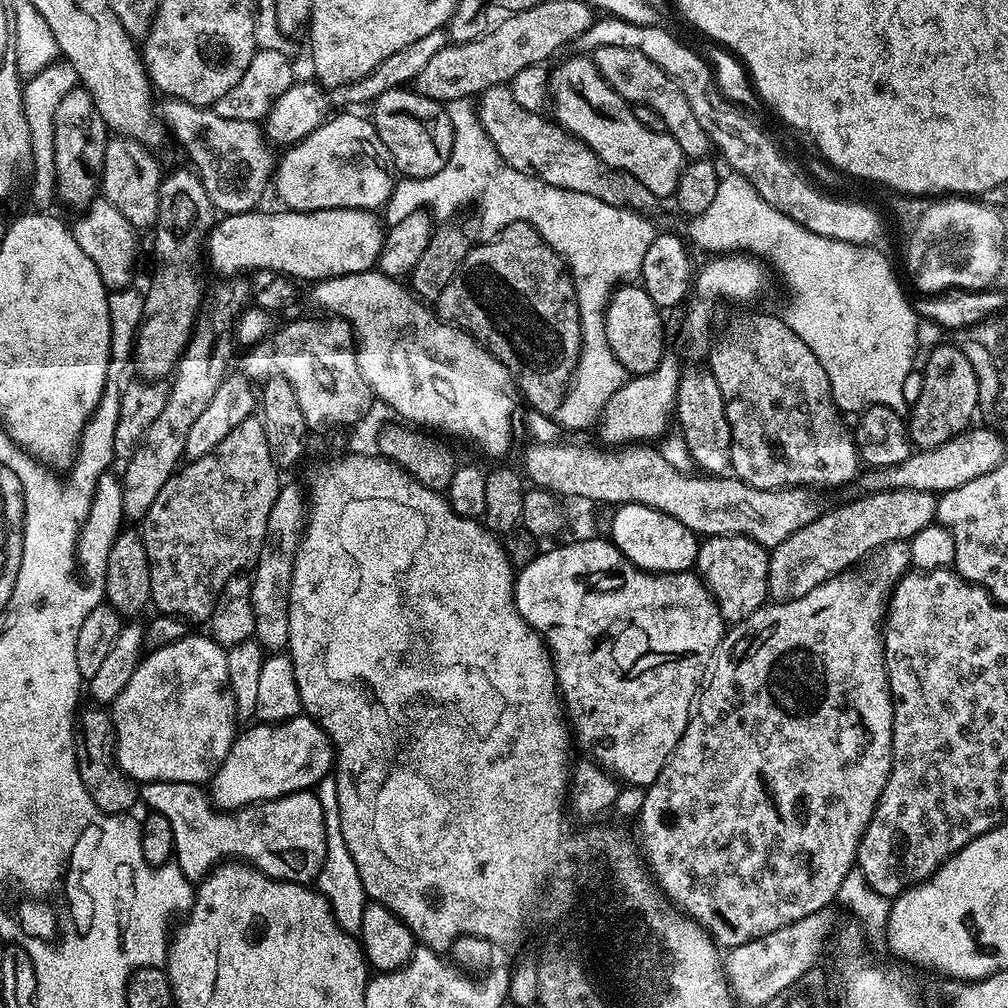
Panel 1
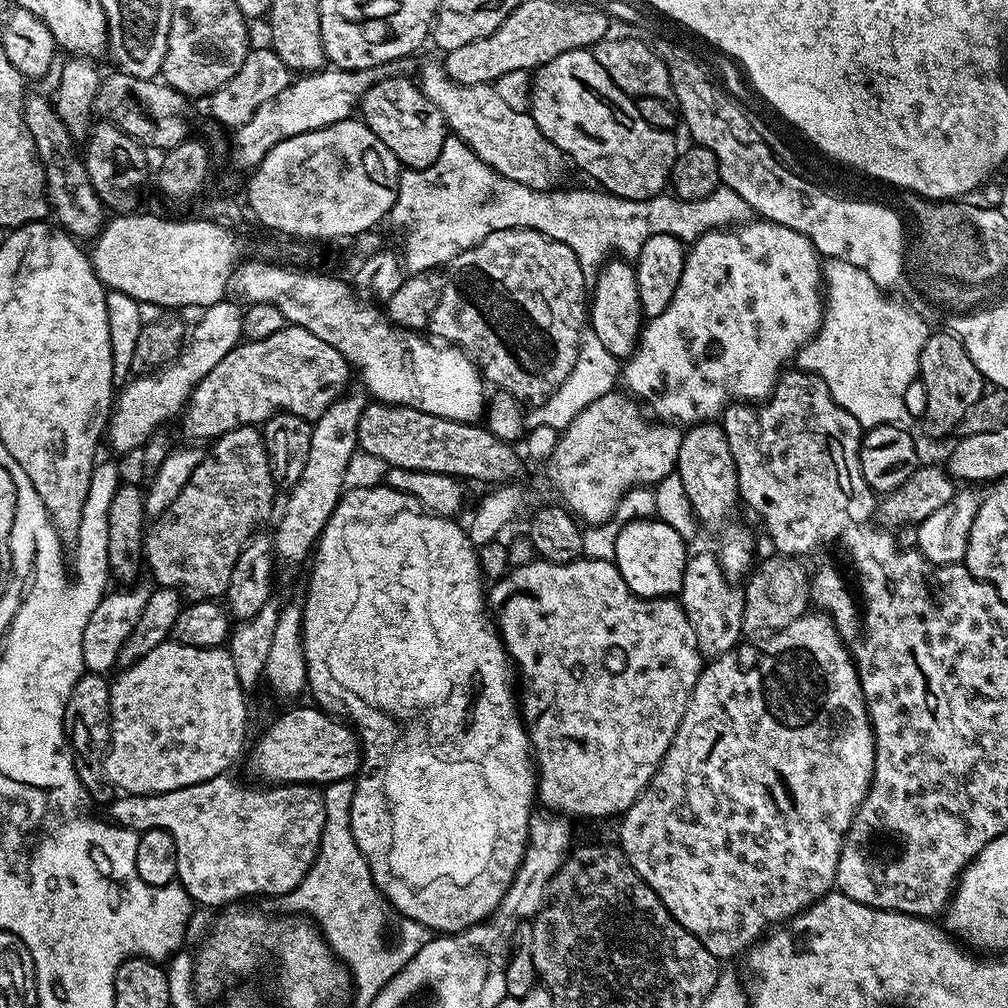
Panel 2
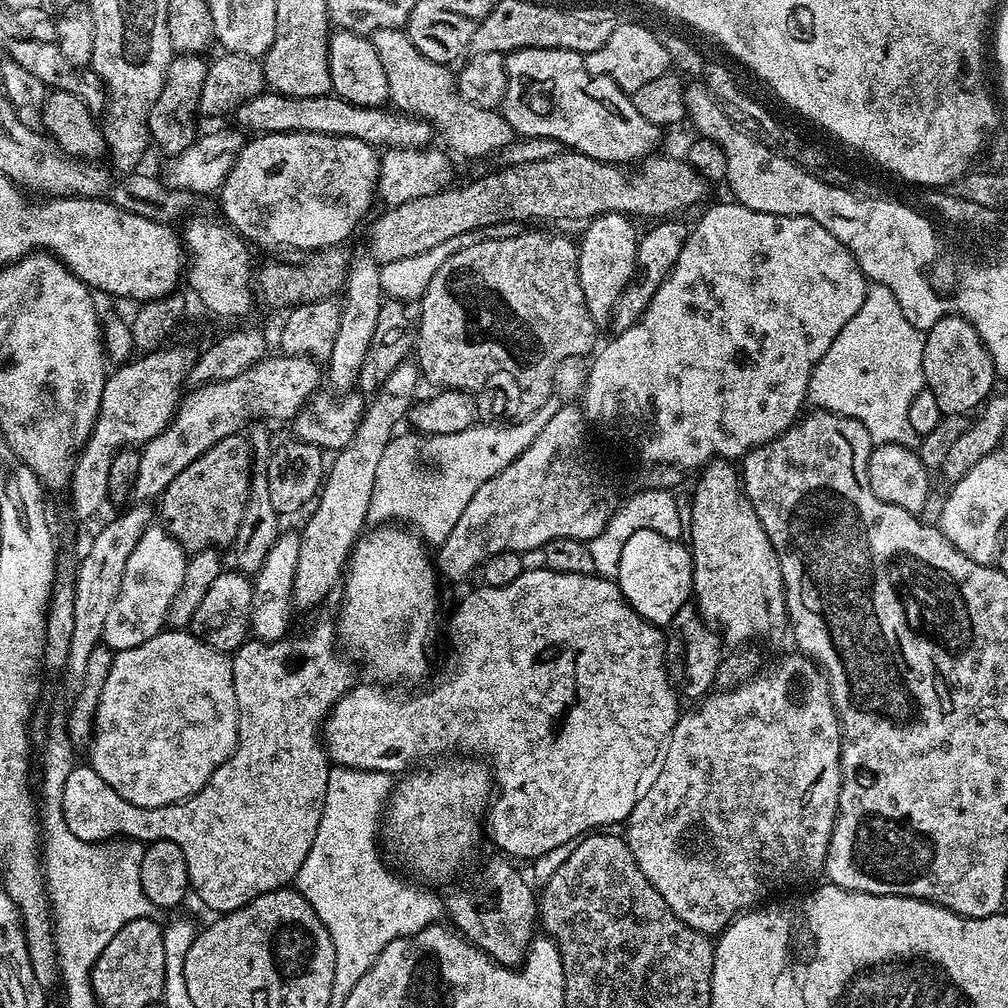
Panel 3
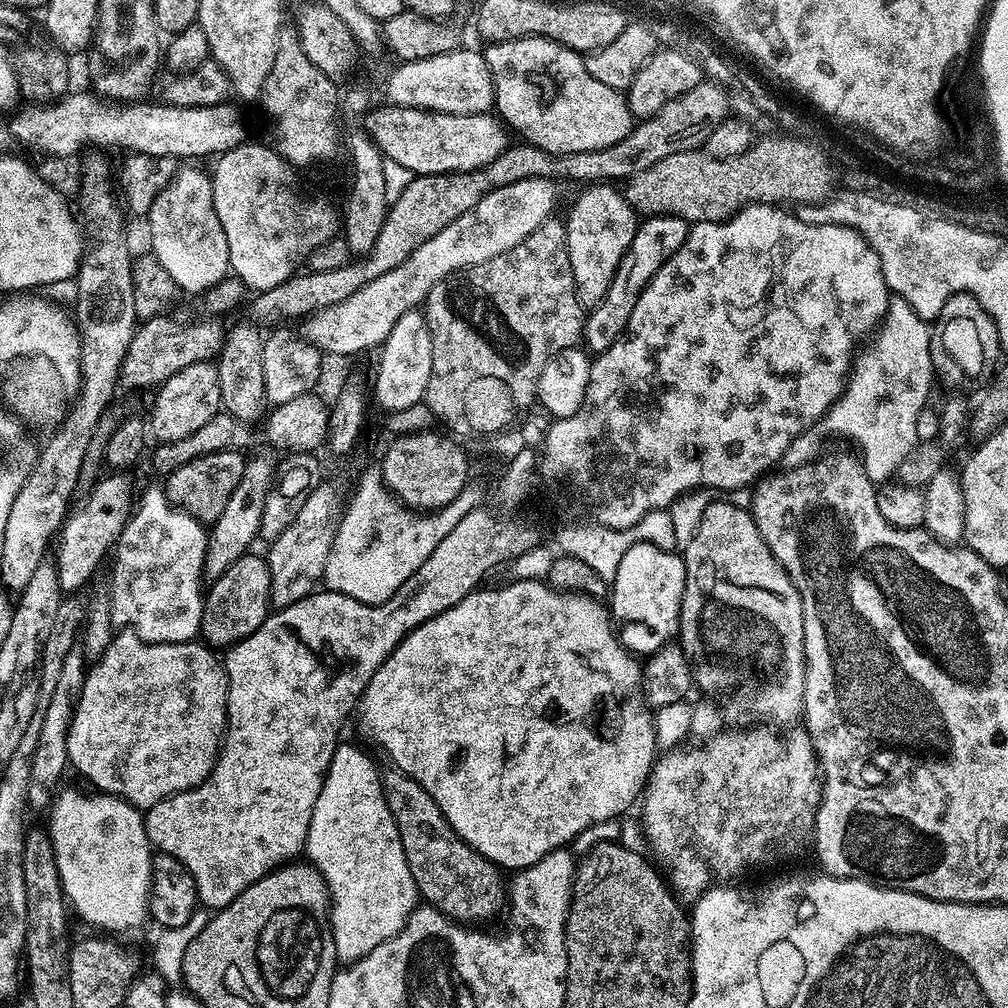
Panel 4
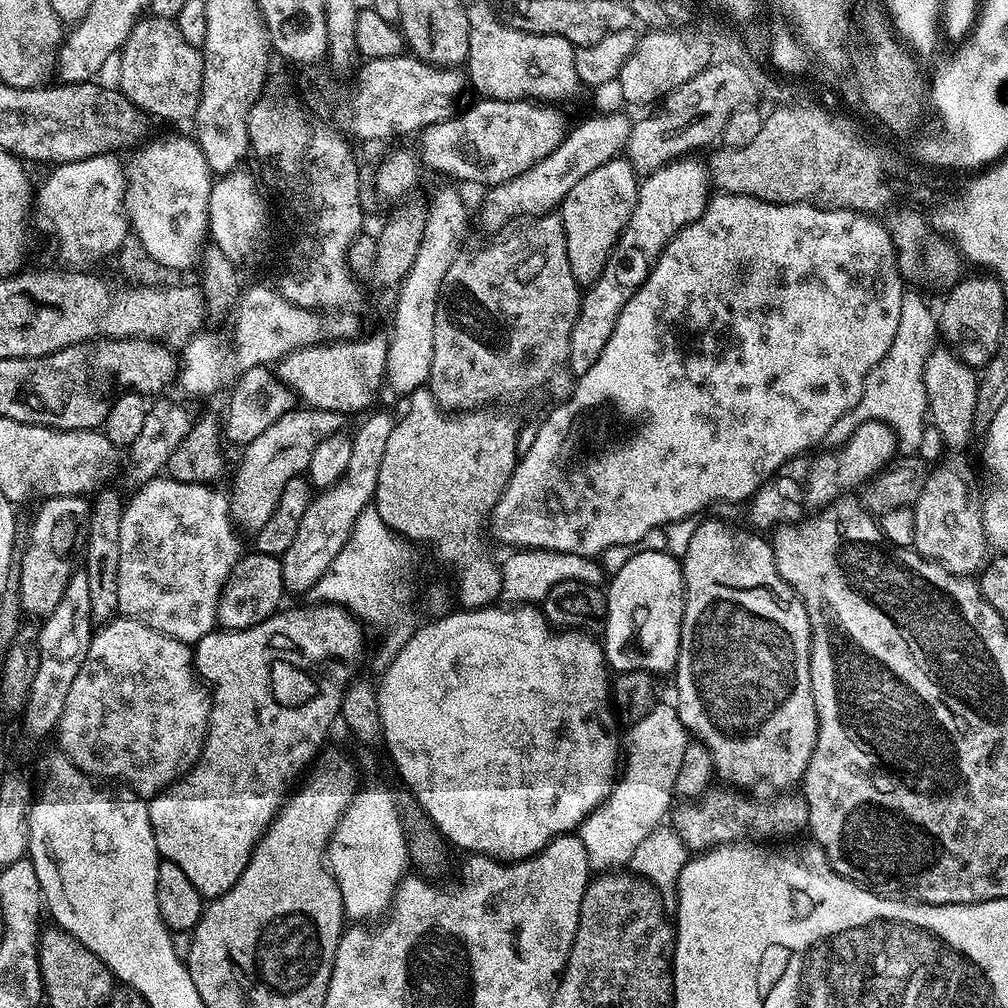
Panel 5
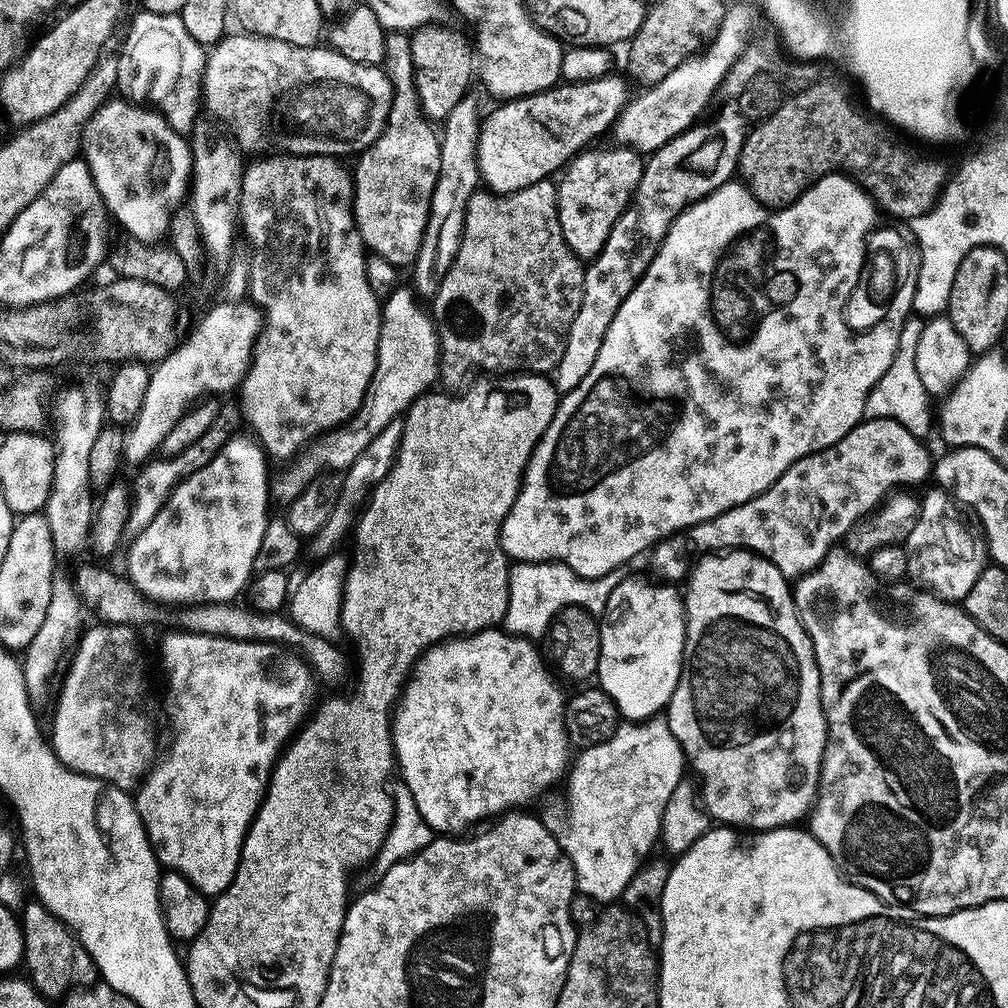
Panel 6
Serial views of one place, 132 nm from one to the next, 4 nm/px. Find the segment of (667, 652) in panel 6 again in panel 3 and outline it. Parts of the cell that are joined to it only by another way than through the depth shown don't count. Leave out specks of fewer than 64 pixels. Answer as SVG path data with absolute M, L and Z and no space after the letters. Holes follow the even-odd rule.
M648 528L640 529L637 533L631 534L626 541L626 546L622 549L615 581L620 585L620 592L627 598L628 605L642 619L648 620L657 626L671 625L674 614L678 614L681 606L689 603L690 597L693 595L692 553L689 545L680 540L664 538L662 534L655 533L654 530Z

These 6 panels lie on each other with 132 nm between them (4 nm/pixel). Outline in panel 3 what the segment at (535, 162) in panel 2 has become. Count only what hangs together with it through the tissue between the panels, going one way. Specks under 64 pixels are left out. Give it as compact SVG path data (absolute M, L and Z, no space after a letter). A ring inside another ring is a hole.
M383 28L371 33L370 39L386 70L391 103L399 111L427 120L458 155L488 156L491 152L493 155L513 142L512 127L504 121L503 115L495 108L483 108L468 101L457 88L457 73L447 64L430 62L430 58L423 56L414 42L410 42L407 31Z

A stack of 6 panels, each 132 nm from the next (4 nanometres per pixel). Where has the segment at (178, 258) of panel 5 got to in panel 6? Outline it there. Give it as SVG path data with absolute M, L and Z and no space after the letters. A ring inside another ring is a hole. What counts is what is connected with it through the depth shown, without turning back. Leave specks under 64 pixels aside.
M109 98L85 122L82 159L92 172L97 190L104 199L107 215L113 221L116 219L129 237L141 240L144 244L155 245L169 235L171 218L185 203L190 192L192 149L189 141L172 129L159 112L148 106L134 104L127 98Z

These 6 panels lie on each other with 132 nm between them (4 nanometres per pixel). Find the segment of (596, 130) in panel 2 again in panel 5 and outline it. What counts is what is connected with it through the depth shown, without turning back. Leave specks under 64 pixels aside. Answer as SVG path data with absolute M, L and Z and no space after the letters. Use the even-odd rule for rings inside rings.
M472 8L468 13L468 25L472 27L470 30L470 46L468 47L468 59L466 61L466 80L469 85L472 84L480 91L481 97L490 100L530 100L533 102L560 102L556 100L568 100L576 91L582 88L580 79L578 78L578 70L574 70L574 54L576 48L566 38L561 36L536 36L533 32L516 32L507 24L501 22L494 15L493 9L488 8Z

